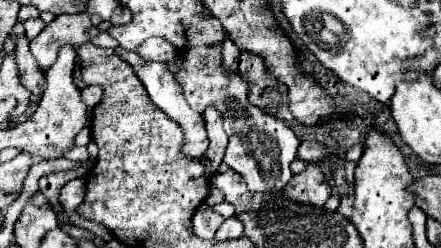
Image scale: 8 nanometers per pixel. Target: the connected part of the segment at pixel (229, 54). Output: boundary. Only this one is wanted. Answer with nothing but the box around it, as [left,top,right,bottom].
[223,37,239,73]

